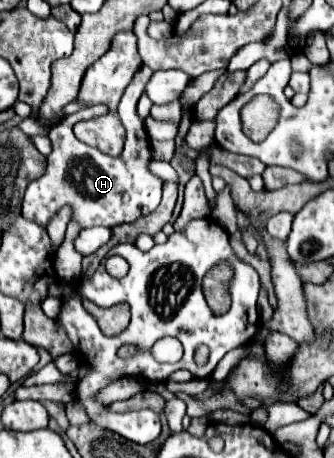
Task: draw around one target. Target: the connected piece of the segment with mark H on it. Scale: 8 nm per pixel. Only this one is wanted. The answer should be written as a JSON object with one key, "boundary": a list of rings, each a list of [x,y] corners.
{"boundary":[[[142,66],[138,74],[134,76],[134,80],[128,84],[118,104],[118,116],[126,128],[126,144],[118,158],[112,158],[92,146],[86,146],[72,132],[72,126],[76,122],[74,118],[102,116],[104,112],[108,112],[108,106],[98,104],[98,106],[82,108],[80,112],[70,114],[58,124],[54,124],[54,128],[48,134],[54,150],[48,156],[46,172],[38,180],[34,180],[26,190],[24,204],[22,204],[24,218],[34,220],[40,226],[46,226],[56,210],[60,210],[64,204],[70,204],[74,210],[72,218],[80,222],[82,228],[90,228],[90,226],[112,228],[124,222],[138,220],[140,216],[148,216],[150,212],[158,208],[162,198],[162,180],[148,172],[150,142],[144,130],[144,122],[136,114],[138,98],[142,96],[150,76],[152,76],[152,70],[148,66]]]}

